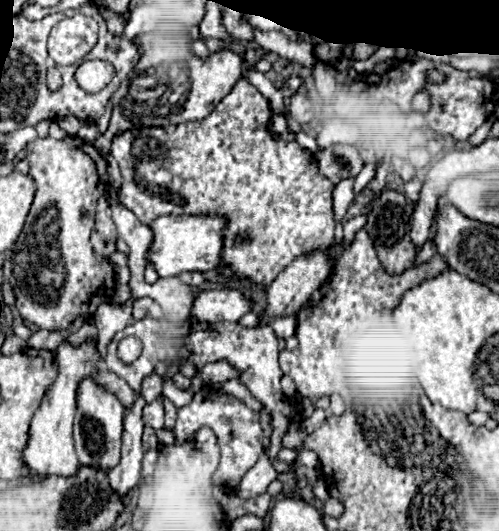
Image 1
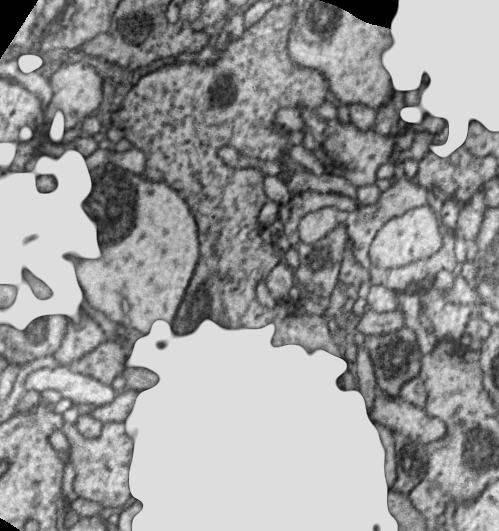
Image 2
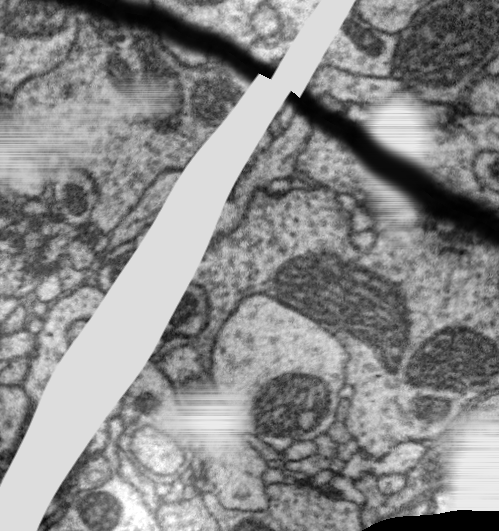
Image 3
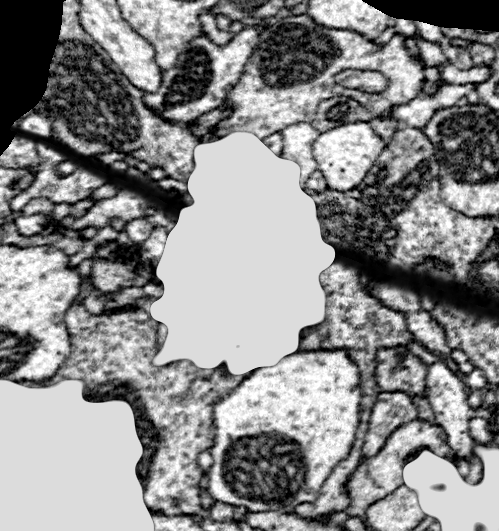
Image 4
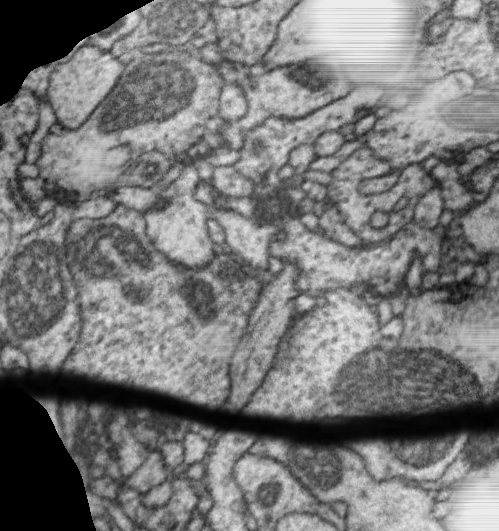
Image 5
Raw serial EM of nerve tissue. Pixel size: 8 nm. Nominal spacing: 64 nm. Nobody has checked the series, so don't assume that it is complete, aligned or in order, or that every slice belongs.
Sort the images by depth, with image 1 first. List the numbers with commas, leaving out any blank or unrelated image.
1, 5, 3, 4, 2

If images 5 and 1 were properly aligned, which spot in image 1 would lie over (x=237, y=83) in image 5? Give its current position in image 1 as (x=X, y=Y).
(x=69, y=353)

